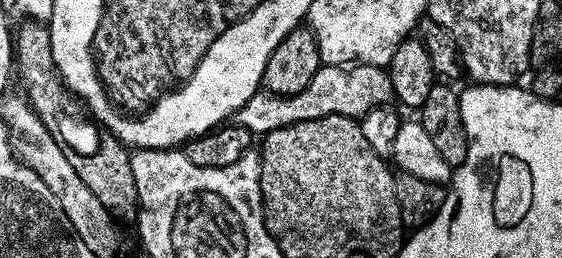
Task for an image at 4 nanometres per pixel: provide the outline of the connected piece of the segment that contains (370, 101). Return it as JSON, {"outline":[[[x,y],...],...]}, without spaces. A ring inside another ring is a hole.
{"outline":[[[323,64],[312,76],[312,84],[304,88],[304,92],[296,92],[292,96],[280,96],[268,89],[259,89],[257,94],[252,95],[249,100],[239,108],[233,116],[232,122],[235,126],[243,126],[250,130],[251,135],[265,136],[271,134],[276,128],[296,124],[304,120],[316,120],[329,114],[339,114],[345,118],[361,119],[362,115],[368,113],[372,108],[389,103],[394,98],[394,89],[389,73],[380,66],[368,66],[365,64],[347,64],[345,66],[332,66]]]}

